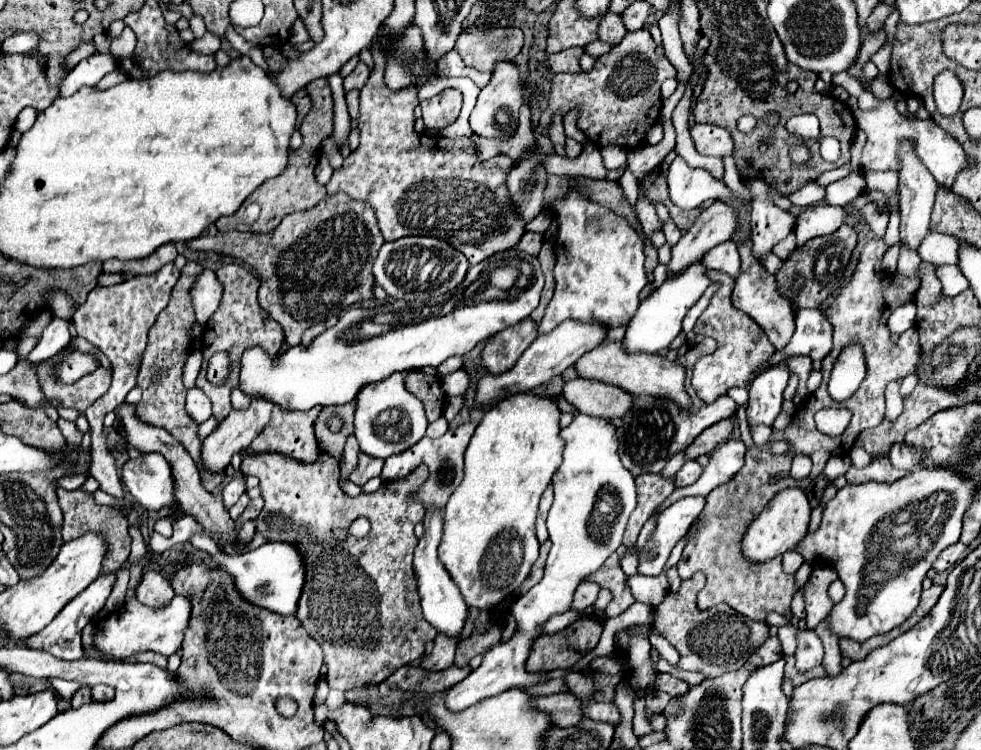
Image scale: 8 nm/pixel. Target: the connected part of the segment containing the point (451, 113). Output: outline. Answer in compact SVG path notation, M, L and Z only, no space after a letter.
M443 90L441 94L423 100L419 106L423 110L423 122L427 128L447 128L457 120L457 114L461 110L463 96L459 90Z

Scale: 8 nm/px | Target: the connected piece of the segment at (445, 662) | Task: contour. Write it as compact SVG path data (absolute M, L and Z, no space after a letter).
M439 634L433 642L433 650L431 650L431 656L423 660L421 668L427 668L427 670L445 670L449 666L453 666L453 658L455 658L455 640L451 640L451 636L443 636Z

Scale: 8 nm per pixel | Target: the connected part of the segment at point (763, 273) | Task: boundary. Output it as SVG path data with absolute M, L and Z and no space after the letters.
M745 240L739 246L739 254L741 254L741 274L735 282L735 290L731 294L731 302L737 310L745 312L747 316L751 316L767 334L769 342L775 346L775 350L785 348L791 340L791 334L795 330L795 312L789 304L789 300L785 300L785 296L779 292L777 288L777 280L775 276L771 276L753 256L751 256L751 242Z

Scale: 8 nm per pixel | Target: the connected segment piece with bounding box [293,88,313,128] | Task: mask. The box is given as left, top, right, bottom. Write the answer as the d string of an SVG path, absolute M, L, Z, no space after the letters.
M301 88L299 92L295 92L295 96L293 96L293 102L295 102L295 106L297 106L297 110L299 110L299 114L297 114L297 128L299 128L299 124L301 124L301 120L307 116L307 112L313 108L313 102L311 102L311 96L307 94L307 90L305 88Z

